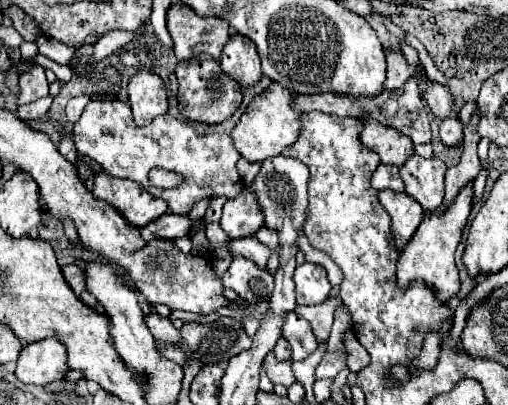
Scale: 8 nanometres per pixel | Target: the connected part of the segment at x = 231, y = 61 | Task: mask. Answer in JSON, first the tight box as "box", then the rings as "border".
{"box":[221,34,261,88],"border":[[[233,34],[223,48],[221,68],[241,84],[241,88],[249,88],[261,80],[261,62],[255,50],[255,44],[241,34]]]}

